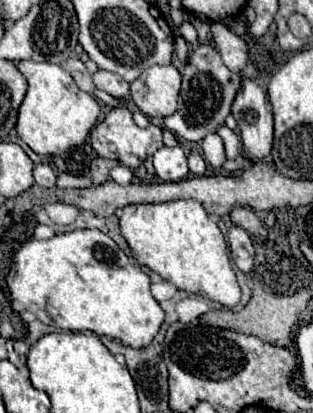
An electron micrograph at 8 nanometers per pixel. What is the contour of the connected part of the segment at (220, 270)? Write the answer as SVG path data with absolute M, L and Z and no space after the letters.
M196 200L124 206L120 214L120 232L136 262L150 268L178 290L198 294L226 308L234 308L240 302L240 286L230 266L224 236Z

